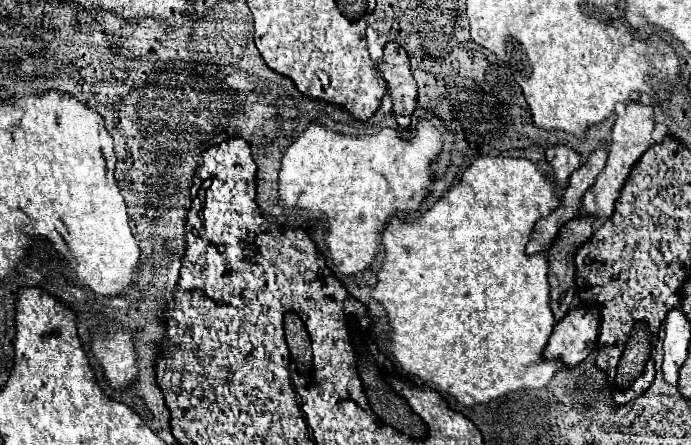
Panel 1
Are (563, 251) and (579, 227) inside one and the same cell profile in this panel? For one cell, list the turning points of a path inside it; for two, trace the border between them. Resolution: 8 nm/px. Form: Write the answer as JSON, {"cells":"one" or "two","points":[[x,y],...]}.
{"cells":"one","points":[[571,240]]}

